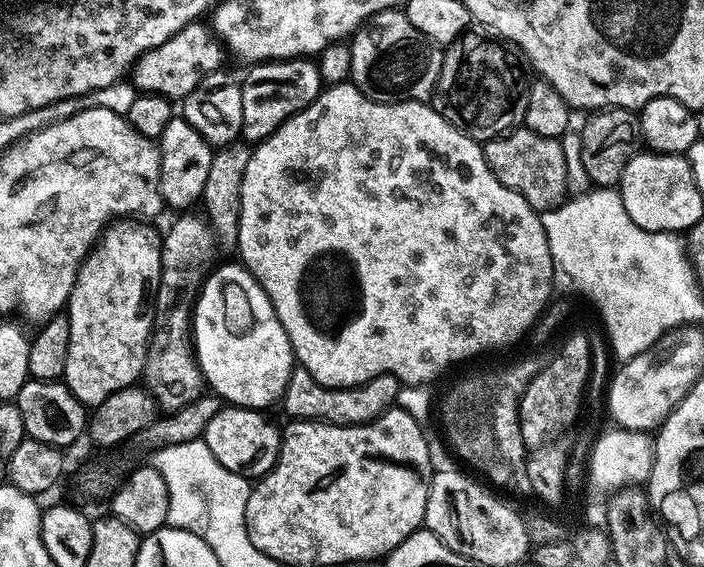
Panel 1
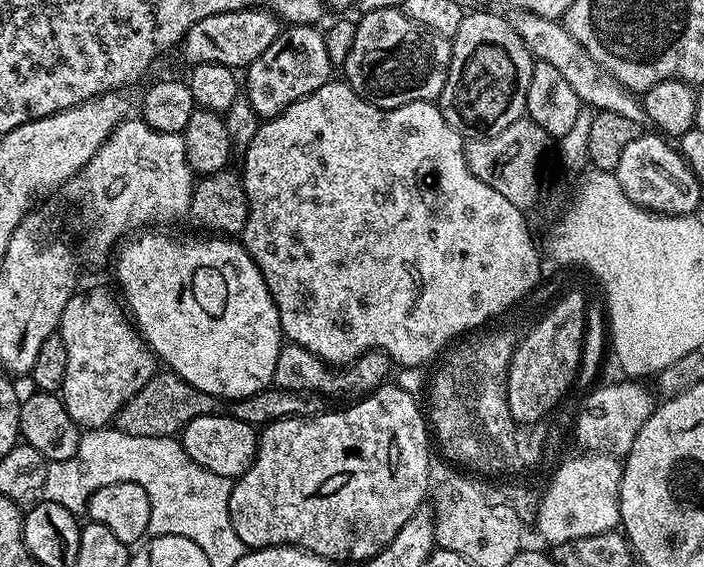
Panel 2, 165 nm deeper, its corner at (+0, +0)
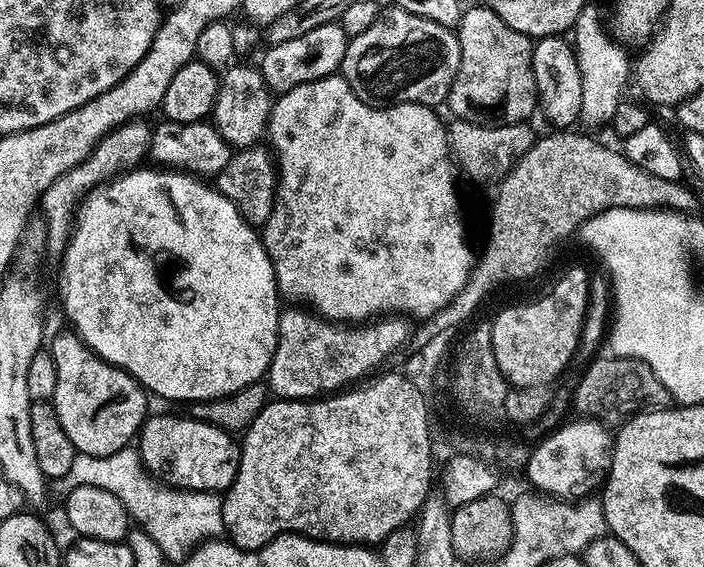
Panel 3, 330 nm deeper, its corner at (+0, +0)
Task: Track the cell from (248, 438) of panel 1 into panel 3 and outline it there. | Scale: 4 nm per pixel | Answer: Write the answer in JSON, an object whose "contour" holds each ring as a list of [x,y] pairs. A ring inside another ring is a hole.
{"contour":[[[149,415],[145,419],[144,427],[138,433],[138,451],[140,461],[157,480],[170,484],[174,488],[189,488],[191,492],[223,493],[234,482],[240,465],[241,445],[236,444],[229,433],[218,426],[207,424],[201,420],[193,420],[180,416],[155,416]]]}

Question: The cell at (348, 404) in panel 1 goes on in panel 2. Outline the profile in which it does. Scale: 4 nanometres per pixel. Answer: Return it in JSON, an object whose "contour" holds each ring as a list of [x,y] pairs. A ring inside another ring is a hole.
{"contour":[[[288,342],[281,347],[278,362],[274,362],[272,384],[282,390],[316,392],[319,396],[325,398],[331,398],[331,396],[352,396],[348,398],[356,398],[361,394],[375,392],[381,384],[393,375],[393,372],[392,359],[384,352],[364,352],[350,364],[333,366],[326,363],[322,358],[310,354],[310,350]]]}

